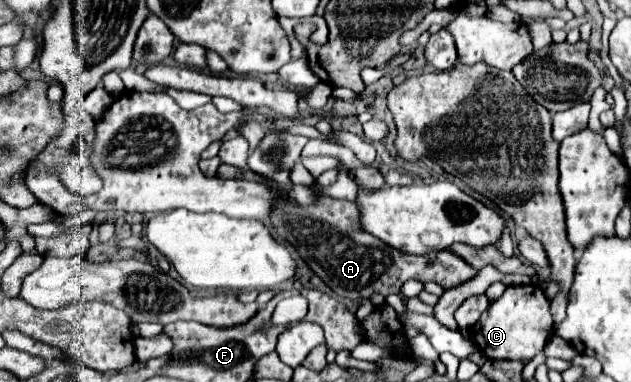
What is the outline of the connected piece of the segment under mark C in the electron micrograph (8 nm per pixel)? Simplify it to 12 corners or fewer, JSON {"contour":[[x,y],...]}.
{"contour":[[508,286],[472,328],[490,360],[530,360],[546,346],[550,300]]}

